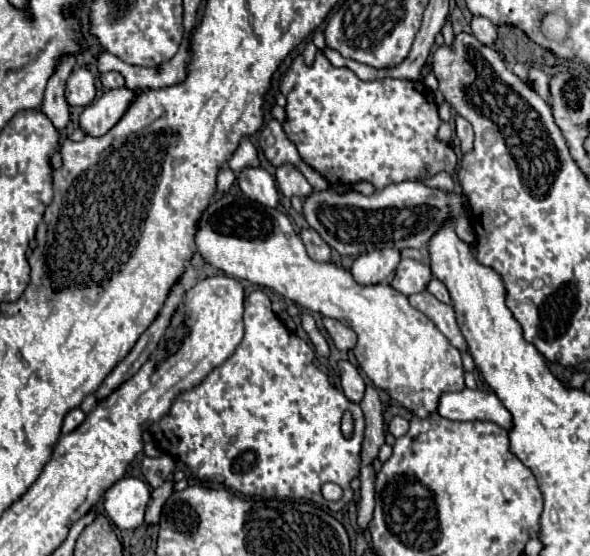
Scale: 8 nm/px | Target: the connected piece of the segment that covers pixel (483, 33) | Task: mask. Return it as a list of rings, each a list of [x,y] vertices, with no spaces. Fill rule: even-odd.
[[[473,17],[471,21],[471,33],[475,39],[479,39],[483,45],[493,45],[497,39],[497,27],[485,19],[485,17]]]

